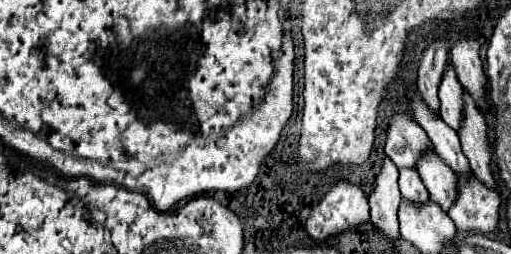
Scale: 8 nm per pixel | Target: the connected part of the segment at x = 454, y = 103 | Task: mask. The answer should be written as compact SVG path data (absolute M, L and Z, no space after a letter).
M449 62L447 68L445 68L445 72L443 72L441 84L439 84L439 102L441 102L439 116L453 130L459 128L459 122L463 118L463 114L461 114L461 108L463 108L461 94L463 94L463 88L461 88L461 84L457 80L457 74L455 74L453 64Z

